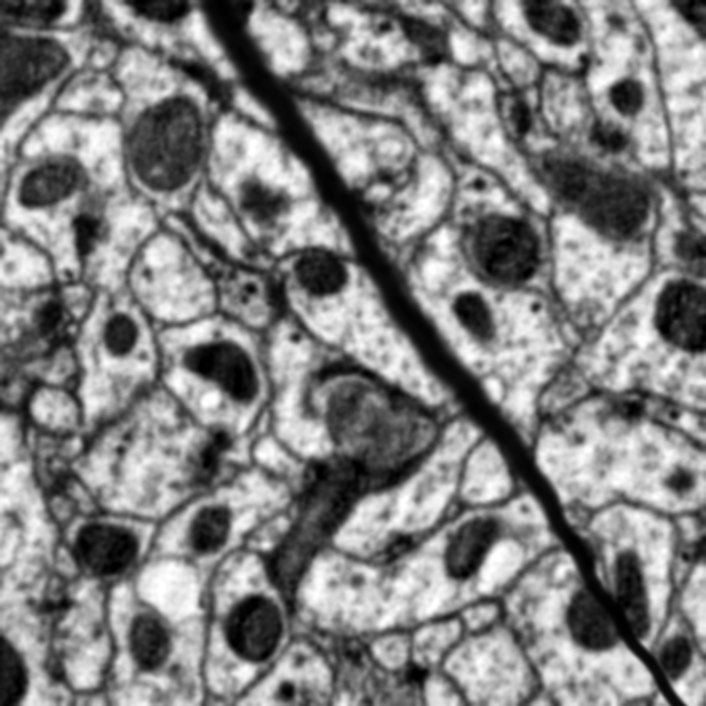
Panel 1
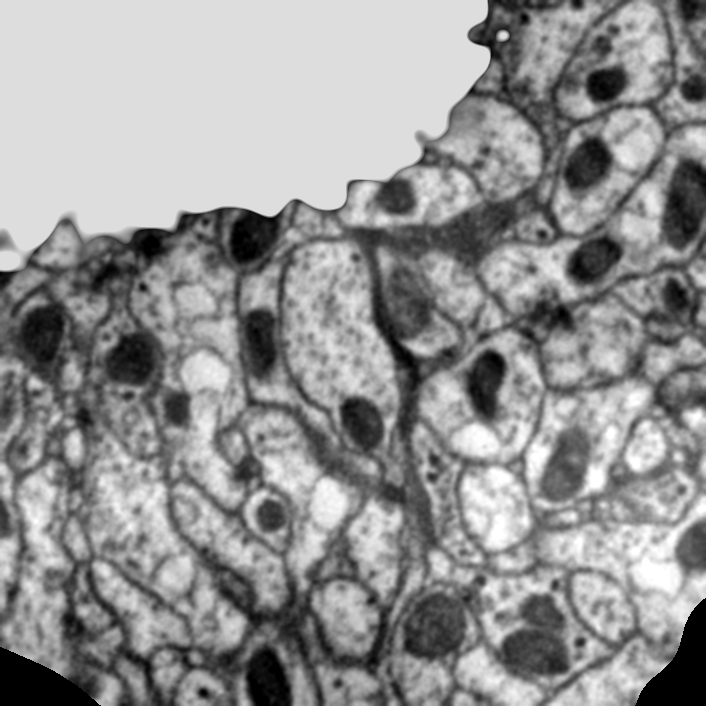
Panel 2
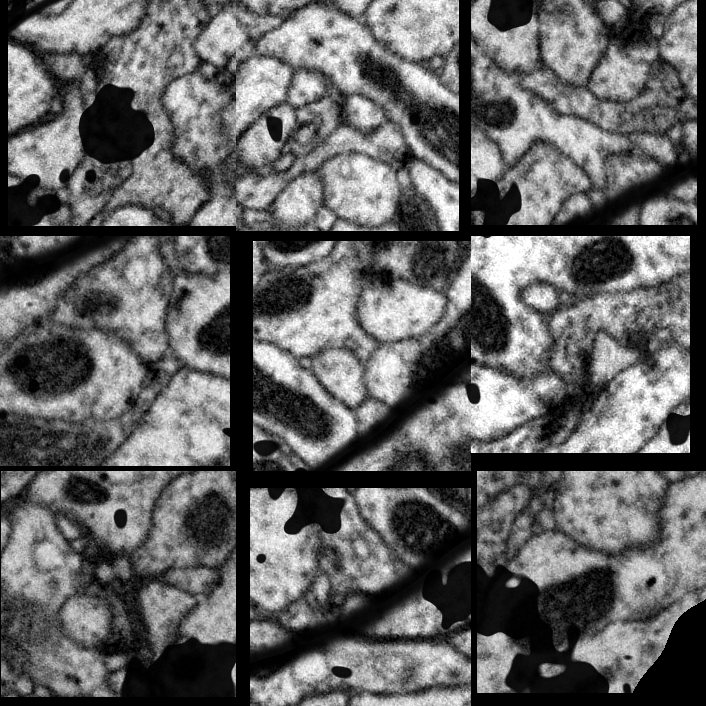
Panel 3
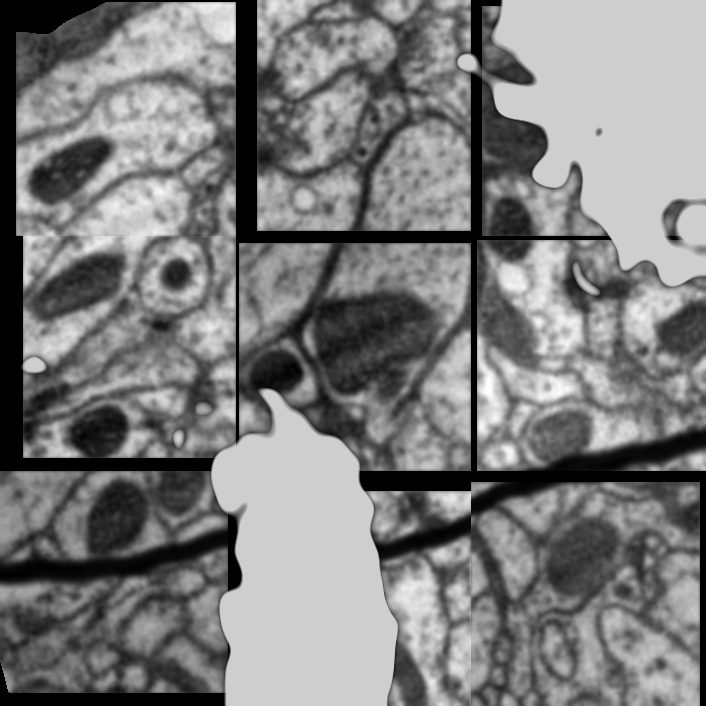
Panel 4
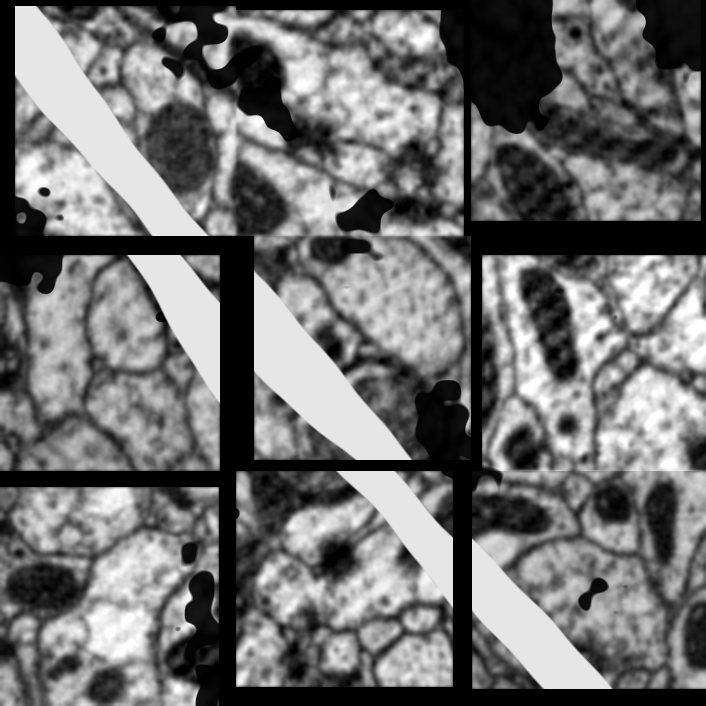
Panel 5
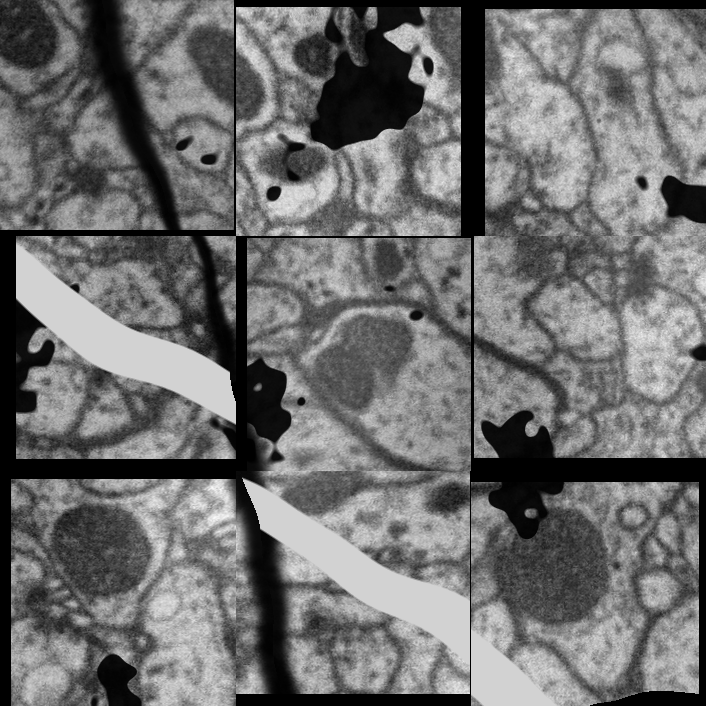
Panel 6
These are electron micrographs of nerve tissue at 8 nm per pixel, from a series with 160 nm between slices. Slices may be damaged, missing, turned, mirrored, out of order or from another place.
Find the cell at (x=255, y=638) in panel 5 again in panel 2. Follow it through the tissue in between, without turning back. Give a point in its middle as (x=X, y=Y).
(x=626, y=57)

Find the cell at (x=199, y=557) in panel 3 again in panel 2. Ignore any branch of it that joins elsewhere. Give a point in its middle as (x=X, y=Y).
(x=684, y=387)

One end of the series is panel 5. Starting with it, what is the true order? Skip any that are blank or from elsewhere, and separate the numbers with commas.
5, 1, 2, 3, 6, 4

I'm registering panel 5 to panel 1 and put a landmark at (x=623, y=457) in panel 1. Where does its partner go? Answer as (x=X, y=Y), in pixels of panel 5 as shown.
(x=671, y=448)

